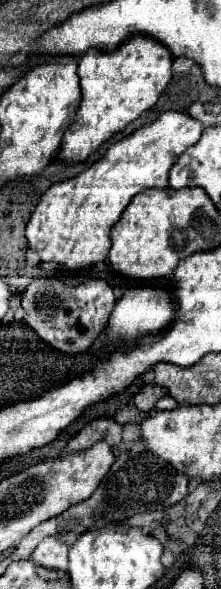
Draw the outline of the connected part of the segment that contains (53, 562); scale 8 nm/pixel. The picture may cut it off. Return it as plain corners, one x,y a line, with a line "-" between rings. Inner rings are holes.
43,539
31,557
39,567
67,573
67,545
59,539

